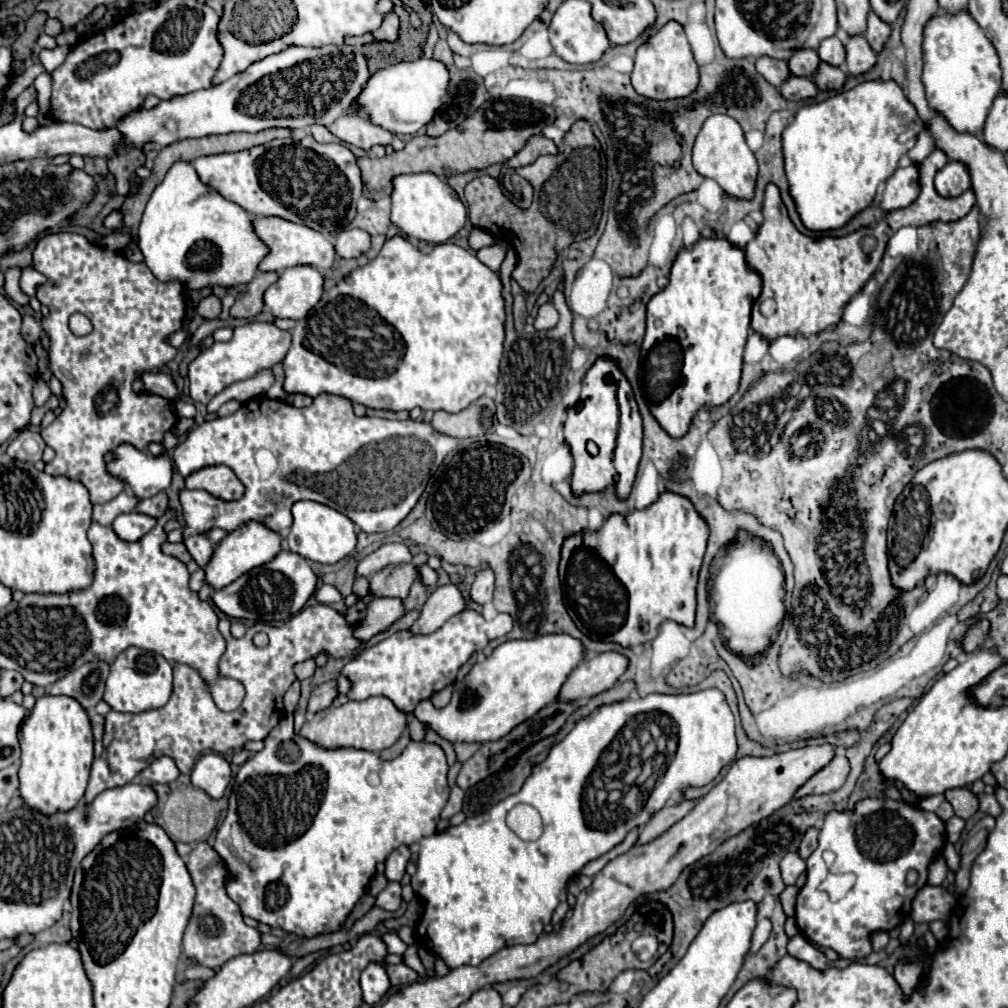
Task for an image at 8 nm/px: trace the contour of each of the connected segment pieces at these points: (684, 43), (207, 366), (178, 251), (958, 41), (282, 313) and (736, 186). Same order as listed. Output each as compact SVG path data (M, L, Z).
M668 21L656 35L650 35L636 49L632 81L634 81L634 89L650 99L686 97L698 87L698 65L694 61L690 43L680 23Z
M248 323L234 329L234 337L228 343L214 343L204 349L188 365L189 395L195 402L207 402L218 395L227 383L242 381L258 373L260 369L274 367L284 359L291 345L291 335L270 323Z
M174 163L166 179L154 189L138 227L138 247L144 255L144 263L150 267L156 279L178 279L186 289L202 289L212 285L234 287L240 283L248 283L254 277L260 259L264 259L264 255L268 253L264 243L260 243L260 239L256 239L256 233L252 231L250 213L240 205L224 199L220 193L212 191L208 185L200 183L190 163Z
M968 11L934 15L924 27L922 51L922 83L926 87L928 103L932 103L932 107L936 107L942 115L948 115L948 123L952 123L956 131L980 133L992 107L992 99L1002 87L998 53L986 39L982 27Z
M296 265L282 271L280 279L268 287L264 293L266 307L272 309L274 317L288 317L288 319L304 319L304 315L322 299L324 293L324 277L312 265Z
M716 113L716 115L710 115L702 123L702 129L700 129L696 143L694 143L692 161L694 161L694 169L700 175L712 177L726 193L740 197L740 199L752 199L758 163L754 159L754 153L750 151L750 147L744 141L742 127L730 115Z

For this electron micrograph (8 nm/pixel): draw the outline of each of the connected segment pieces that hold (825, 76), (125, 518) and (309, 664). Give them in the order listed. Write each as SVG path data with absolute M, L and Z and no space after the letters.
M822 61L822 63L818 65L812 81L814 81L816 87L822 89L822 91L834 91L834 89L838 91L838 89L842 89L842 85L844 85L844 81L846 81L846 73L844 73L842 69L838 69L838 67L828 65L828 63Z
M122 513L114 519L112 527L114 531L122 537L122 539L128 539L128 541L136 541L140 539L144 533L148 533L152 527L156 525L156 517L150 517L150 515L144 515L144 513Z
M306 659L306 661L294 665L294 673L298 679L306 679L312 675L312 667L314 667L314 659Z

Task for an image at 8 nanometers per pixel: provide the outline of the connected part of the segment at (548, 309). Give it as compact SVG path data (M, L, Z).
M548 301L538 309L538 315L536 315L533 325L536 327L536 331L546 331L546 329L552 329L556 323L558 323L558 313L552 307L552 303Z

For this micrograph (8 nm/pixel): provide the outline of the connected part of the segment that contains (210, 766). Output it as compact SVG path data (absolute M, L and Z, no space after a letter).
M218 753L202 755L192 769L192 785L206 791L212 799L220 799L232 779L230 765Z

